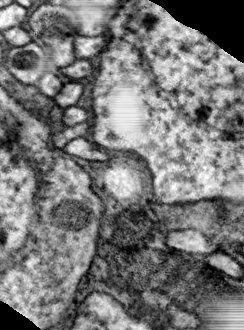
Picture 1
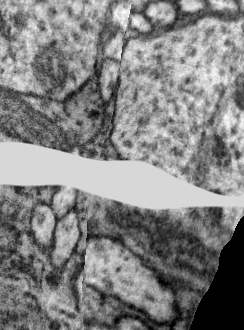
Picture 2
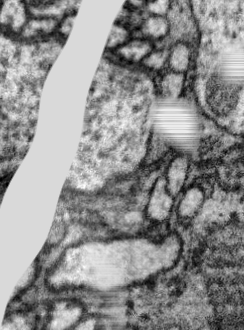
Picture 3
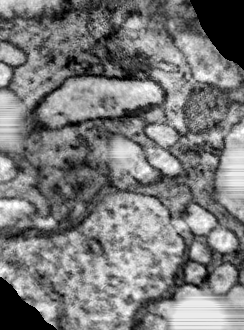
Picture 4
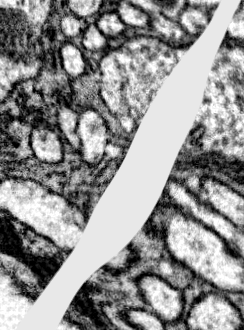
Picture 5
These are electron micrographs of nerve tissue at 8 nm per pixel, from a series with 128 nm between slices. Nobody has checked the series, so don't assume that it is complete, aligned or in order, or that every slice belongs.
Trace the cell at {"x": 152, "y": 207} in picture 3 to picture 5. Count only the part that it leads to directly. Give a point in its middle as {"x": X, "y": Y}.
{"x": 95, "y": 135}

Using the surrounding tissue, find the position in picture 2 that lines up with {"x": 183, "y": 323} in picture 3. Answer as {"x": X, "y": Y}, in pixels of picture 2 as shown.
{"x": 13, "y": 305}

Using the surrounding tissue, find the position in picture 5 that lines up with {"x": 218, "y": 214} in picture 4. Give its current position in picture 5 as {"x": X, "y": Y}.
{"x": 63, "y": 62}

